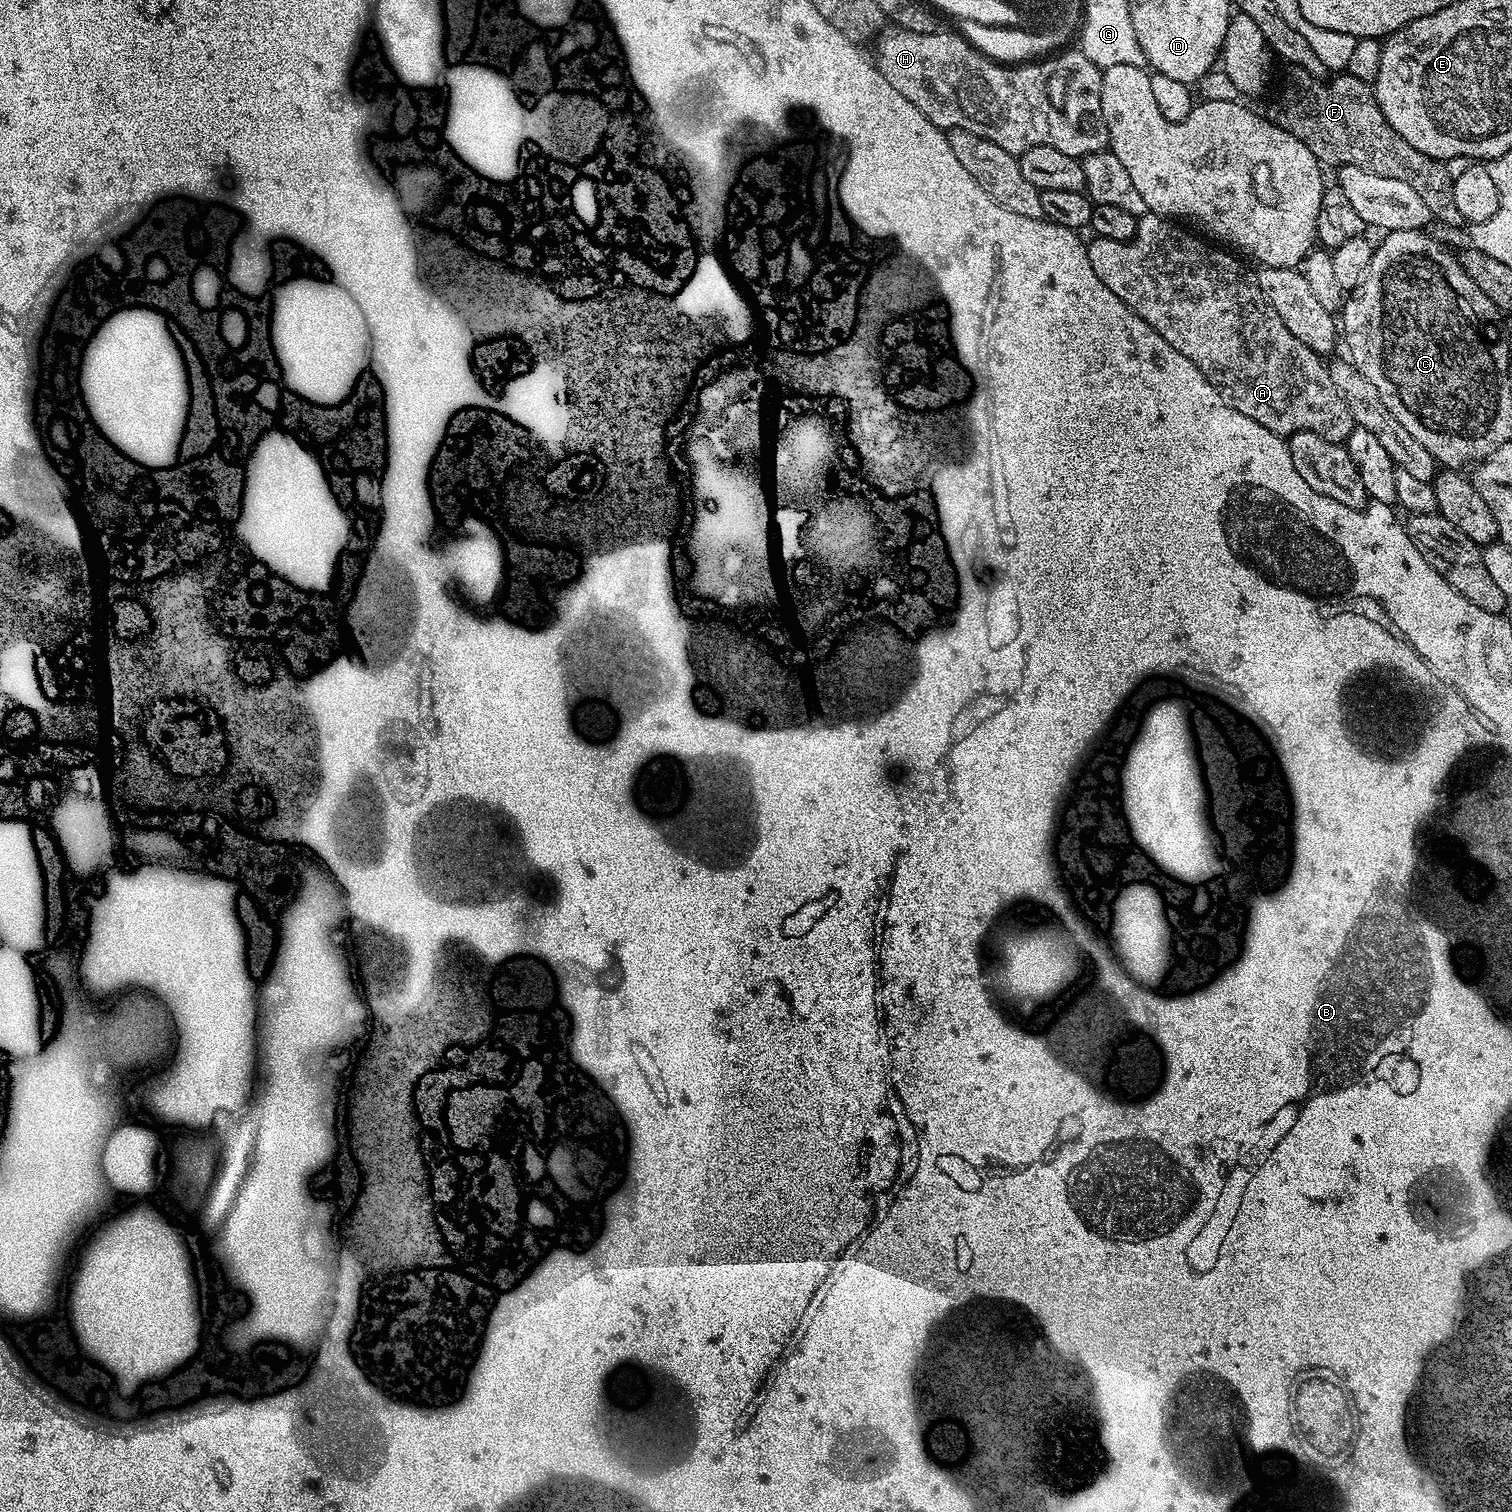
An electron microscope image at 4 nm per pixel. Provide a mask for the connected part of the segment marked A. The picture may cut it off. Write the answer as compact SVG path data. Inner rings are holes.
M1155 214L1137 219L1132 240L1114 242L1096 236L1087 241L1086 247L1090 266L1094 266L1094 274L1098 274L1108 291L1114 293L1124 307L1138 314L1139 320L1151 331L1162 334L1164 341L1170 342L1180 356L1186 357L1188 363L1220 391L1231 411L1254 418L1275 436L1287 438L1296 432L1313 432L1335 444L1347 441L1354 421L1346 402L1332 388L1328 364L1286 330L1274 306L1266 302L1253 273L1248 273L1231 251L1213 246L1175 219Z

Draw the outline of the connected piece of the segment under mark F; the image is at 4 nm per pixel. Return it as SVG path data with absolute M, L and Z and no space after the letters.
M1289 67L1284 76L1284 92L1276 96L1276 101L1266 109L1269 120L1273 120L1278 126L1287 128L1298 142L1302 142L1314 154L1314 158L1321 165L1336 164L1335 166L1358 166L1362 170L1370 170L1378 176L1399 180L1416 190L1416 193L1426 202L1432 220L1441 220L1448 228L1465 227L1466 222L1454 203L1453 180L1446 171L1443 161L1430 158L1420 150L1410 146L1410 142L1402 138L1400 134L1386 121L1381 108L1376 101L1376 93L1373 85L1360 78L1349 74L1342 76L1329 75L1327 78L1312 76L1301 68Z

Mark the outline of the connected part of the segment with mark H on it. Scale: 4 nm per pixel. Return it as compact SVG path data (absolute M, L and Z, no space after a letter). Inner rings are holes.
M888 30L875 41L875 44L876 56L874 55L874 63L886 78L886 82L890 82L890 86L894 86L894 90L898 90L902 94L902 98L906 98L906 102L911 104L911 107L915 108L917 113L932 125L933 129L951 130L957 128L958 130L966 130L970 134L978 134L978 138L986 138L990 142L994 142L994 146L1002 146L1002 150L1013 154L1030 150L1030 146L1054 146L1054 150L1062 150L1062 154L1083 158L1095 152L1103 152L1108 148L1106 118L1102 118L1102 78L1104 73L1094 62L1090 62L1090 58L1086 58L1084 52L1079 50L1073 50L1073 52L1061 51L1059 54L1052 54L1035 62L1009 66L1007 64L997 64L995 60L984 56L978 49L973 48L964 39L963 35L956 33L955 36L954 33L943 32L943 30L937 30L930 34Z

